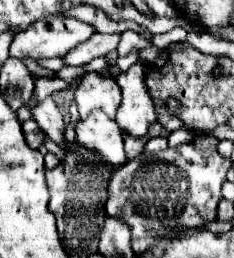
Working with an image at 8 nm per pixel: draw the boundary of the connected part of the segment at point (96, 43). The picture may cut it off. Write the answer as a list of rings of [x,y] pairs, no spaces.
[[[97,32],[85,44],[79,44],[71,52],[67,52],[67,56],[63,60],[67,66],[87,64],[93,58],[103,58],[107,52],[115,50],[119,40],[121,40],[121,34],[99,34]]]

